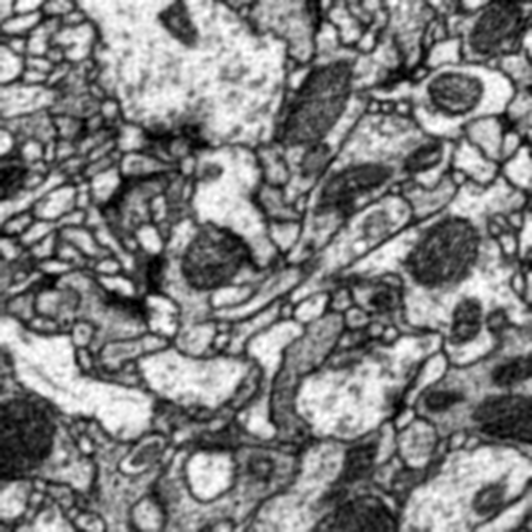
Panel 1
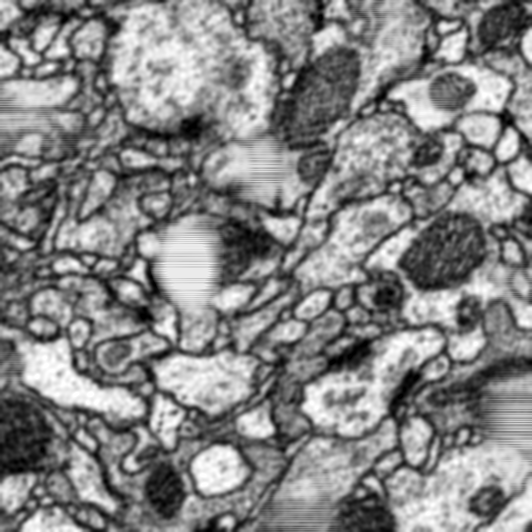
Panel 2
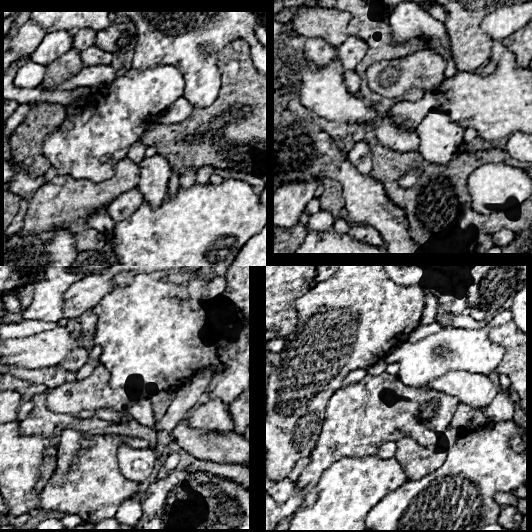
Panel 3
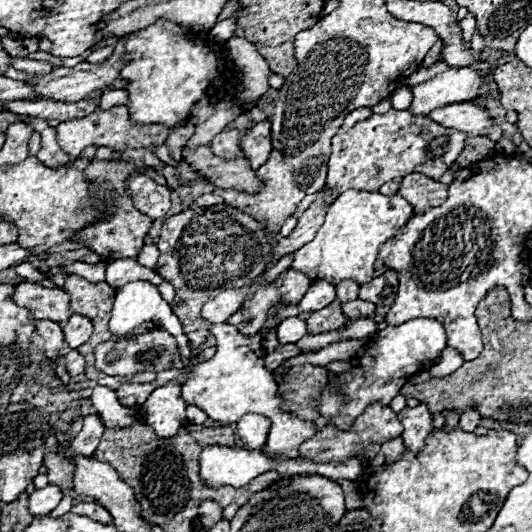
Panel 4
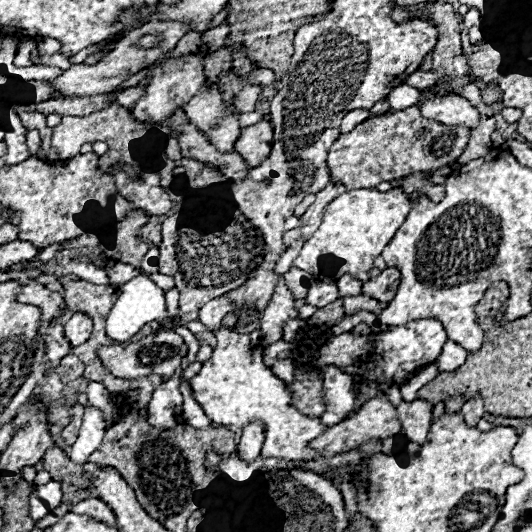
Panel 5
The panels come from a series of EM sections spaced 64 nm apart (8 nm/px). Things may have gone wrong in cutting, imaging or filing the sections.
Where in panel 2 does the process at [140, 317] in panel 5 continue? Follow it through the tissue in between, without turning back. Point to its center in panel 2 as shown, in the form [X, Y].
[128, 292]

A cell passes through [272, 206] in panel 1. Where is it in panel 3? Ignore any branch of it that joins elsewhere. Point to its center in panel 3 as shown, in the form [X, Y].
[225, 448]

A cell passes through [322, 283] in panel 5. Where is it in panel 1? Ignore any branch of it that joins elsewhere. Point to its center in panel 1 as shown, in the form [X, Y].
[308, 310]

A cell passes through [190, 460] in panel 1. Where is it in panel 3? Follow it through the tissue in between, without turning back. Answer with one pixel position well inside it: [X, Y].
[495, 188]

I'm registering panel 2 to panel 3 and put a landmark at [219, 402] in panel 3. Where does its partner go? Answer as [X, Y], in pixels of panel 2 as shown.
[236, 139]

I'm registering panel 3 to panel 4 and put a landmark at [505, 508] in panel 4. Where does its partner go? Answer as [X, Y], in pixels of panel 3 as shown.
[243, 253]

